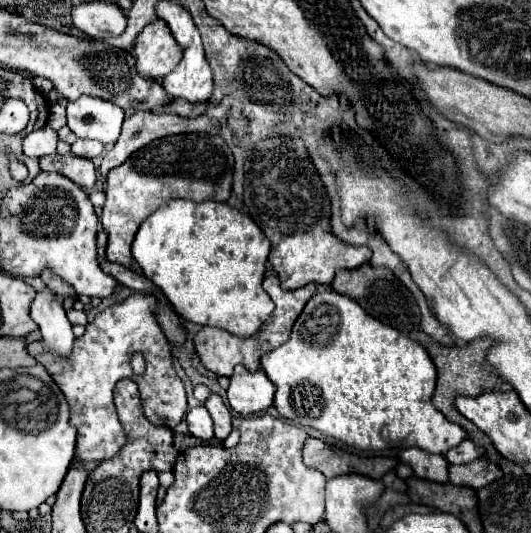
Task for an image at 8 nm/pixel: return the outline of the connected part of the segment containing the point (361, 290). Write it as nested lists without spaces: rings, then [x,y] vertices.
[[[363,264],[355,270],[337,270],[331,286],[335,292],[347,294],[357,300],[359,306],[379,322],[393,326],[403,334],[409,334],[411,330],[419,328],[421,312],[417,308],[417,302],[413,294],[401,284],[401,280],[397,280],[397,276],[389,272],[389,268],[373,268],[371,264]]]

